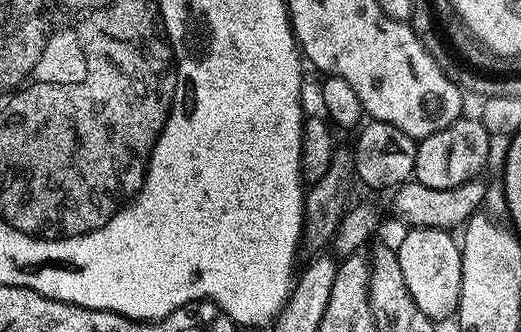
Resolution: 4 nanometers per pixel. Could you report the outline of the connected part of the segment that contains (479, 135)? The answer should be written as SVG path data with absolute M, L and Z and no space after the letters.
M462 117L447 125L447 129L431 133L417 144L413 170L416 182L431 189L451 189L455 185L463 185L468 179L478 178L489 159L489 141L491 135L477 117Z

